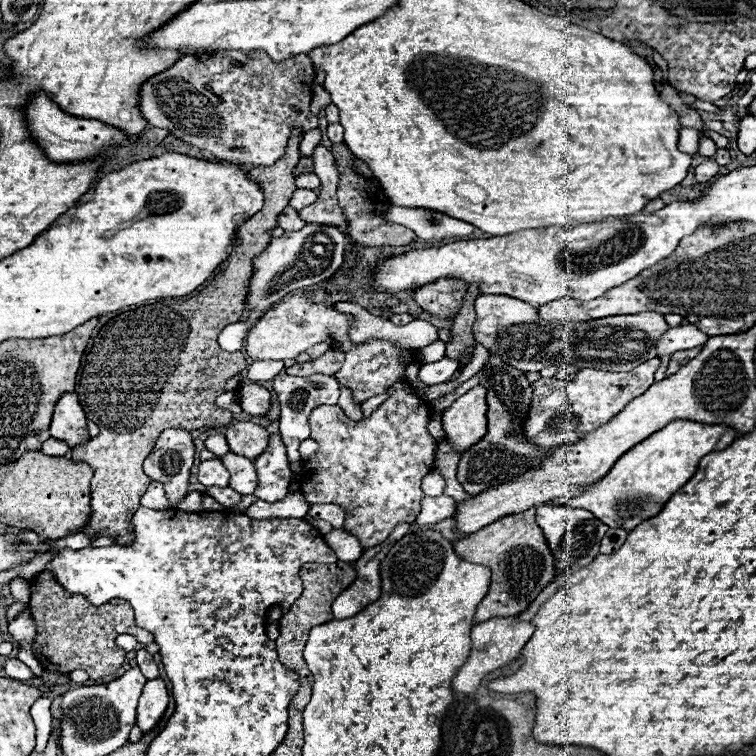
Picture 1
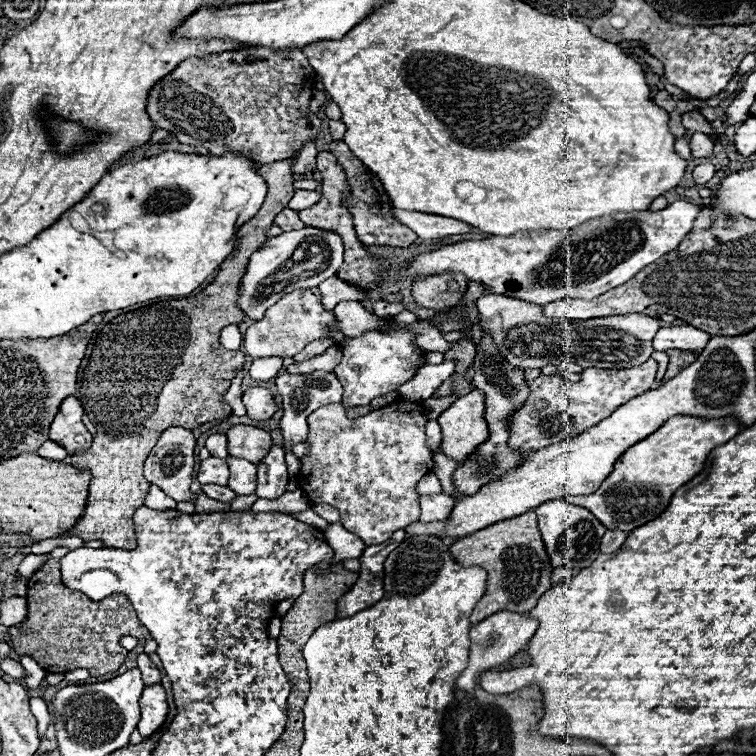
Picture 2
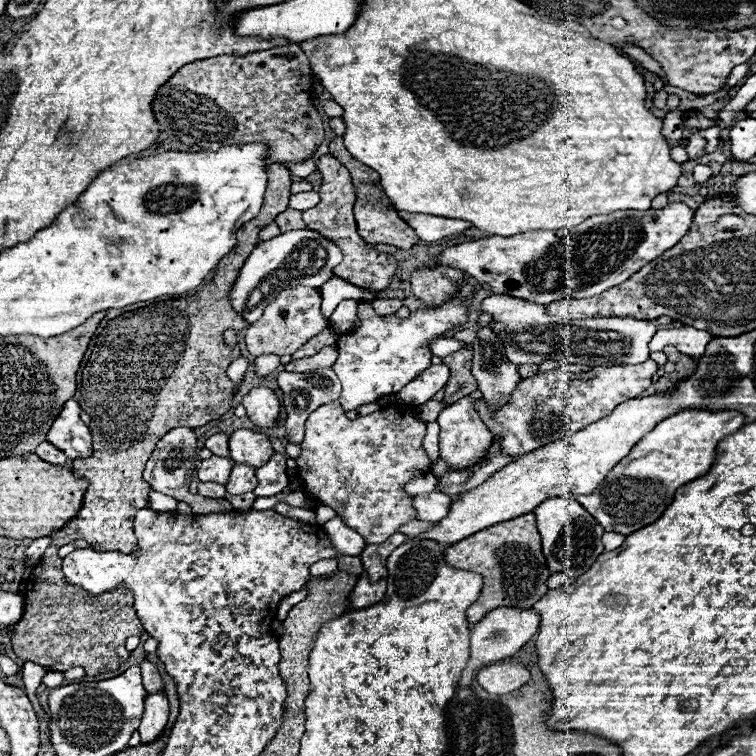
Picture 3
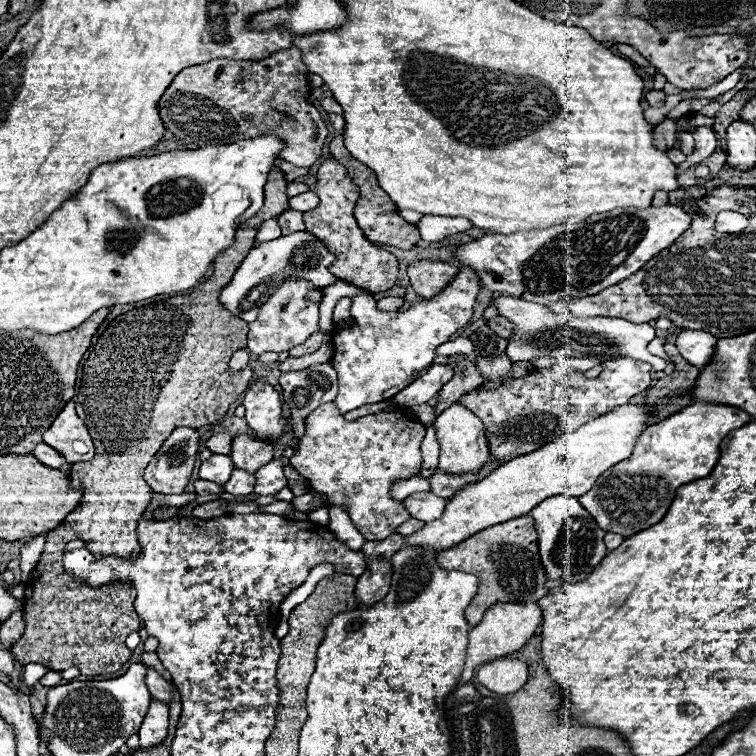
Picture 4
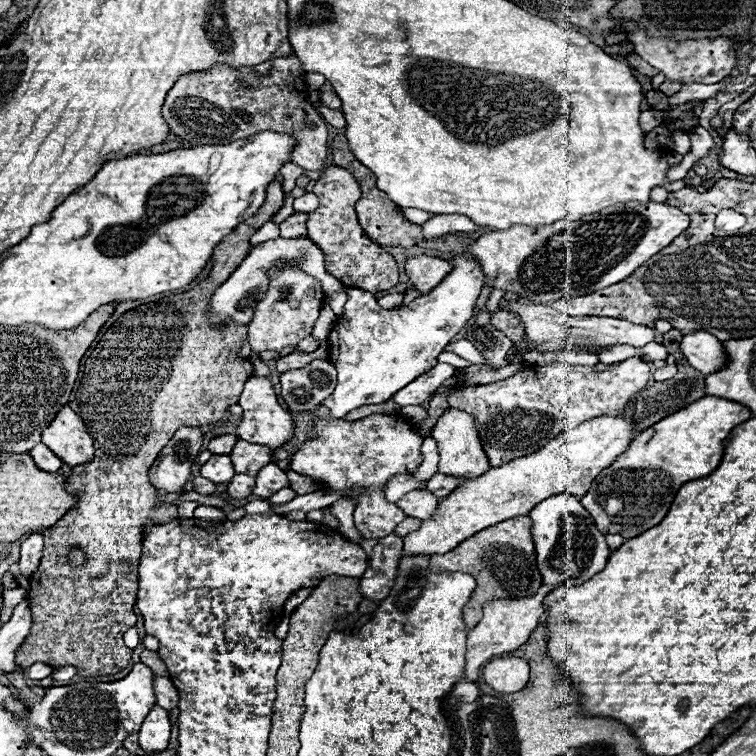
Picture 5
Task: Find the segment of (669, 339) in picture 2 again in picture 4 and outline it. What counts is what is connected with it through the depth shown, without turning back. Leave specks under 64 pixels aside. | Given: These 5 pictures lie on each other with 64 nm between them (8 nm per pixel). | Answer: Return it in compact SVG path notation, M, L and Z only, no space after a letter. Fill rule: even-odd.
M680 330L680 334L676 334L676 348L690 364L698 368L702 368L710 360L714 344L716 338L702 330ZM658 336L658 338L654 338L654 340L648 344L648 350L650 350L651 354L663 358L669 362L669 356L666 354L664 349L664 336Z

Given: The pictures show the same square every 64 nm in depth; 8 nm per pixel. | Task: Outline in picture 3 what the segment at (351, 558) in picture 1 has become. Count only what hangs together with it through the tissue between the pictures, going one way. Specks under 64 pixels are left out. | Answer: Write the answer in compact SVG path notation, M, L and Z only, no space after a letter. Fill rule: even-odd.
M336 516L336 520L326 522L324 530L326 530L328 538L332 540L332 546L336 548L336 552L340 556L344 556L344 554L346 556L350 556L350 554L358 556L366 546L366 542L360 534L352 532L352 528L348 528L344 522L340 522L340 516ZM320 560L310 566L310 576L326 576L336 570L336 564L338 560Z

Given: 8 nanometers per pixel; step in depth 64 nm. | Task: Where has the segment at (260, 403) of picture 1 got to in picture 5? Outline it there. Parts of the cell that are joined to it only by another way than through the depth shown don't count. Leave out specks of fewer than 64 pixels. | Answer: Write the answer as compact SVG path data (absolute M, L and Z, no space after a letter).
M254 376L252 380L248 380L248 384L244 386L244 392L240 394L238 404L244 408L244 414L242 414L242 420L238 426L238 438L244 438L246 442L268 446L272 450L280 448L284 444L284 440L292 438L292 434L294 434L292 414L280 406L276 392L274 392L268 378Z

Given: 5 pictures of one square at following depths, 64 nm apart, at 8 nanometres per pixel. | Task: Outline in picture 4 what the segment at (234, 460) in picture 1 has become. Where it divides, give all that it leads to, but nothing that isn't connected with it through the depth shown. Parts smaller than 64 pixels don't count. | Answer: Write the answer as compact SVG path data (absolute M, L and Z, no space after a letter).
M234 468L232 478L228 480L228 484L224 488L226 488L226 492L230 492L234 496L246 496L246 494L252 494L254 486L256 486L254 474L240 470L240 468Z

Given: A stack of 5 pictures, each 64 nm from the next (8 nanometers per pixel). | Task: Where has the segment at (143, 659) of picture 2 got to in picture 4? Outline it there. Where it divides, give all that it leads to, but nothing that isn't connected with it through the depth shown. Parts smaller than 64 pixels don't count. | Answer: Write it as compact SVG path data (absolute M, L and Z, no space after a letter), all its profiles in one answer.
M148 668L148 672L146 672L146 686L148 686L148 692L152 694L152 698L164 700L164 702L172 700L170 684L154 668Z

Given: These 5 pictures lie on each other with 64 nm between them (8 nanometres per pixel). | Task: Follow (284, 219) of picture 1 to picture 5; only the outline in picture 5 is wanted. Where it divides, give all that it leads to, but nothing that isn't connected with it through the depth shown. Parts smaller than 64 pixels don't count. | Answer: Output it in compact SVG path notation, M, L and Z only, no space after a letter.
M296 212L296 214L288 216L280 224L280 236L282 238L288 238L288 236L306 236L306 214L304 212Z

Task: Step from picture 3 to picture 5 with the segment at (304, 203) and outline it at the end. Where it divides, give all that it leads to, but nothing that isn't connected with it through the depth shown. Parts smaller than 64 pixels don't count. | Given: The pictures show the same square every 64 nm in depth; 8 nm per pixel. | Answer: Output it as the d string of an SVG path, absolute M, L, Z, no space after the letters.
M306 192L300 198L294 198L294 212L314 212L318 208L318 198L312 192Z

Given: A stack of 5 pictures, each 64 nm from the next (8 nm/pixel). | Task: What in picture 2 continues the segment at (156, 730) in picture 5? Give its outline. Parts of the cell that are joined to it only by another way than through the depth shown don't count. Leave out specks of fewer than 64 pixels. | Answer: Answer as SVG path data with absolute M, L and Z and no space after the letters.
M152 684L146 686L140 698L140 722L138 730L144 738L152 736L166 720L168 714L168 704L166 704L166 692L162 684Z

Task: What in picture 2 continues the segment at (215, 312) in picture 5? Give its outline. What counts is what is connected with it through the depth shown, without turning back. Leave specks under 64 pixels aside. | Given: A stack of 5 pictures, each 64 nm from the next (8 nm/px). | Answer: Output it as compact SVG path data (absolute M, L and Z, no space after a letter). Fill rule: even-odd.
M306 226L302 230L282 232L280 236L270 238L264 248L254 252L248 262L246 276L240 286L238 306L252 320L260 320L266 308L276 304L284 294L296 290L298 286L314 286L314 278L330 278L342 266L342 238L336 232ZM340 302L334 310L336 318L340 318L340 330L348 338L358 338L368 330L390 332L390 324L384 318L370 314L360 302Z

